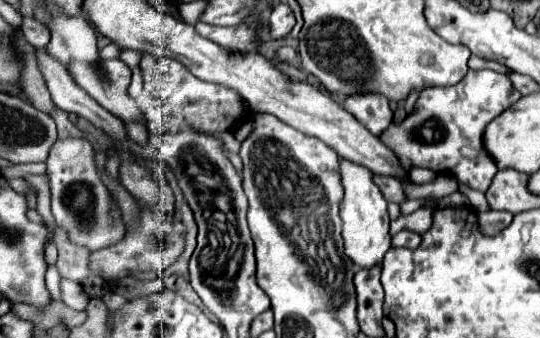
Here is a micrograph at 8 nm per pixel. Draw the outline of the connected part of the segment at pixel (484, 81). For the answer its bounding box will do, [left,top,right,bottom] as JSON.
[381,70,521,192]

